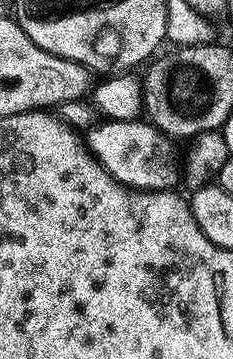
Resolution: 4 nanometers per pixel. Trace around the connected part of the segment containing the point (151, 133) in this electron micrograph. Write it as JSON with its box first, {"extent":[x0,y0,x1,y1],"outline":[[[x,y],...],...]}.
{"extent":[85,120,181,191],"outline":[[[108,120],[86,131],[85,146],[89,154],[107,173],[124,187],[137,191],[170,191],[181,180],[181,172],[171,152],[171,143],[156,125],[136,120]]]}

